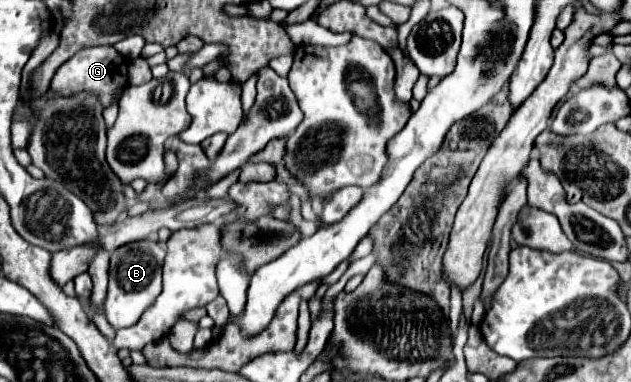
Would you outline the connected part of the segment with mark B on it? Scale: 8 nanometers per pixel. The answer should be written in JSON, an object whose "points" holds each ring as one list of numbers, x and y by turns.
{"points":[[139,240,139,242,123,244,111,254,105,317,115,330,135,324,141,318,141,314,161,294,161,266,163,266,163,260,165,260,165,248,157,240]]}

